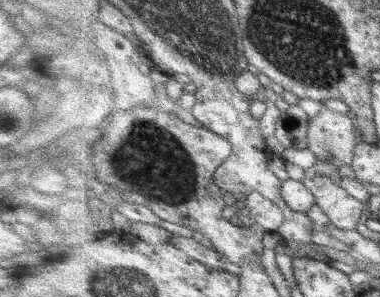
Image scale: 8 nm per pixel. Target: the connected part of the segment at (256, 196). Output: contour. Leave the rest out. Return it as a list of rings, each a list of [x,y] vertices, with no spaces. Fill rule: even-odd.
[[[255,191],[247,197],[246,212],[267,231],[282,232],[285,223],[284,210],[273,200]]]

